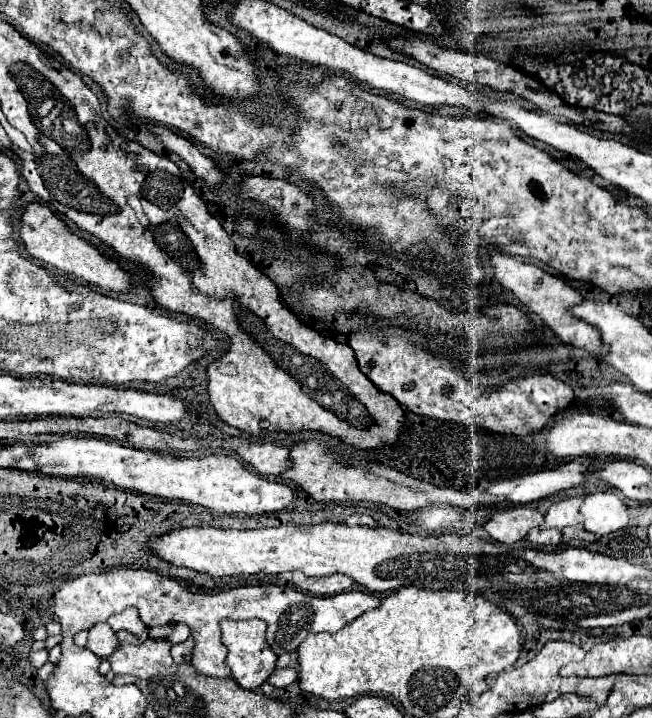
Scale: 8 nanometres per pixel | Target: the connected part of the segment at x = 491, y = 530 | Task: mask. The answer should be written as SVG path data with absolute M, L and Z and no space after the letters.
M515 508L515 510L497 512L485 522L483 528L493 540L501 544L515 544L523 540L533 526L541 524L543 524L543 514L539 510Z

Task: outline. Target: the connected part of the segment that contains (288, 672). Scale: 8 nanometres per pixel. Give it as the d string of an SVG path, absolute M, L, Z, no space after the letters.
M275 668L275 674L271 674L271 678L267 682L273 684L275 688L283 688L283 686L289 686L295 678L297 678L297 670L293 670L293 668Z

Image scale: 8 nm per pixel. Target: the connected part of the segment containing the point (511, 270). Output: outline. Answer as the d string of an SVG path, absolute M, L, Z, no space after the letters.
M493 250L493 252L491 252L491 268L493 268L493 274L495 274L497 282L499 282L503 288L511 290L513 296L515 296L529 312L537 314L565 344L583 348L583 350L587 350L587 352L593 354L593 356L597 356L597 354L603 350L603 346L601 346L601 342L599 342L599 332L597 332L593 326L585 324L583 320L571 316L571 314L565 310L567 306L579 304L579 302L583 300L583 296L581 296L577 290L573 290L569 284L565 284L565 282L559 280L557 276L553 276L553 274L549 274L549 272L533 266L533 264L527 264L527 262L523 262L523 260L513 258L513 256L501 254L499 250Z

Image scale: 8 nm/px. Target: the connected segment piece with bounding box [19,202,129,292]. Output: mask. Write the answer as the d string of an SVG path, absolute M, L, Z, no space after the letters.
M37 202L25 204L21 214L21 240L29 252L31 258L41 260L45 264L51 264L63 272L69 272L77 278L83 278L89 284L97 284L111 292L127 292L129 290L129 276L111 260L107 260L95 246L73 234L65 222L61 222L47 206L41 206Z

